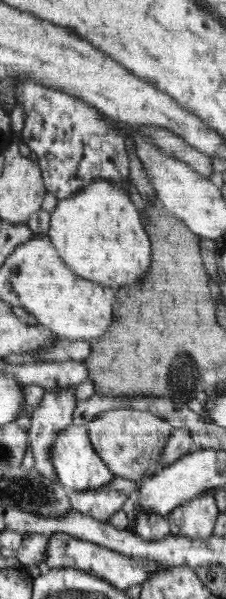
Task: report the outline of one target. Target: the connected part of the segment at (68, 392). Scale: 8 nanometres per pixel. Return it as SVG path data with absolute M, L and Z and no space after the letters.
M52 388L46 390L40 407L32 413L28 431L31 450L35 461L34 467L48 480L57 481L53 462L50 461L54 440L58 432L73 423L76 409L76 388Z

